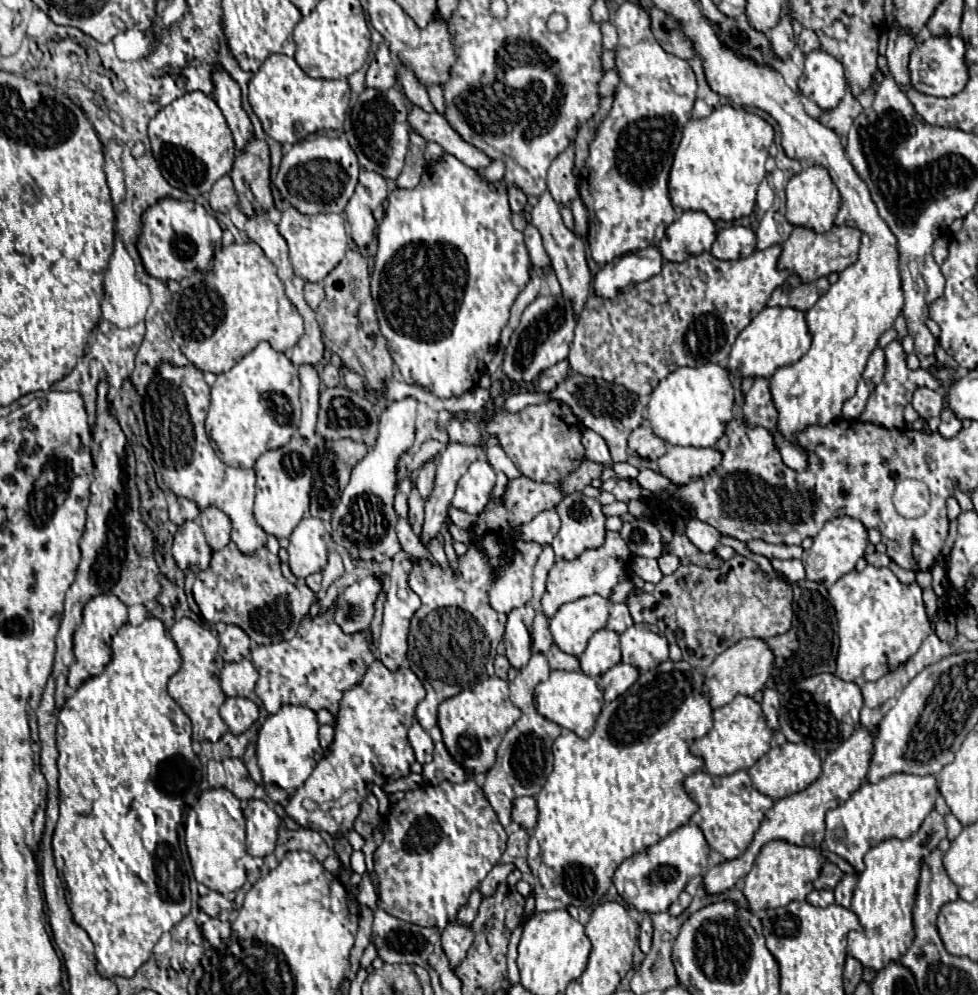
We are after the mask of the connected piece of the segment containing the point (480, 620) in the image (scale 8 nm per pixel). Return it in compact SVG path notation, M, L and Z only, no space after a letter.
M471 544L465 556L457 558L457 568L451 568L451 566L443 568L439 564L433 564L427 558L413 560L413 568L409 572L409 586L421 598L421 608L411 618L407 660L409 660L409 668L415 672L415 676L423 682L427 690L427 696L415 708L415 718L425 730L437 724L437 706L443 700L495 674L493 660L497 656L497 644L501 642L503 630L505 630L505 614L495 612L489 606L489 588L495 582L495 576L497 576L495 568L489 564L483 548L479 548L477 544Z

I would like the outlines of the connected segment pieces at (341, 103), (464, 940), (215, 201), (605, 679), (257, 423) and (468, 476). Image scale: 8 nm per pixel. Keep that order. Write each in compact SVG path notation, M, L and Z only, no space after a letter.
M271 54L249 82L249 102L259 116L263 130L281 144L295 144L317 130L343 130L345 112L349 108L347 80L321 80L307 76L295 58Z
M449 922L449 926L441 932L441 944L443 950L451 962L451 966L459 966L461 960L465 958L469 946L473 944L473 930L467 924L461 922Z
M223 176L213 184L209 192L209 204L215 212L223 212L223 214L227 214L231 208L237 206L237 194L233 190L233 182L229 176Z
M623 662L613 666L605 674L601 674L597 678L597 684L599 684L599 690L605 696L605 702L611 702L617 696L621 696L637 680L637 676L639 676L637 668L629 666L629 664L623 664Z
M259 342L229 372L217 376L211 386L211 408L207 432L217 444L219 458L235 468L253 468L257 458L273 448L285 446L299 426L299 378L297 368L267 342Z
M475 460L457 484L453 506L469 514L479 514L491 500L491 490L495 486L495 470L487 460Z

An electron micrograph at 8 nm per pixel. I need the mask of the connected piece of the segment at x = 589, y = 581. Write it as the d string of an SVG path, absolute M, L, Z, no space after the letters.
M607 532L605 544L601 548L597 548L597 550L585 550L585 554L581 554L581 558L577 558L577 562L561 562L561 560L557 560L555 566L551 568L551 572L549 572L549 578L547 578L547 592L541 598L543 614L547 618L553 618L555 612L563 604L573 602L573 600L583 598L583 596L599 594L599 596L607 598L611 594L611 588L617 582L627 580L629 562L631 562L629 546L625 546L625 542L621 542L621 536L617 532Z

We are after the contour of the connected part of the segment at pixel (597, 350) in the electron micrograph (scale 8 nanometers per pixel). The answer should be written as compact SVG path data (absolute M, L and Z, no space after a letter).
M781 246L755 250L747 258L729 262L717 260L705 252L697 258L687 258L681 264L663 262L663 270L657 276L637 284L627 294L617 294L611 300L589 296L589 302L579 316L575 340L569 350L571 368L583 376L603 378L611 384L625 386L637 396L649 396L651 390L657 388L657 382L681 366L699 368L709 362L717 364L725 360L737 334L765 308L765 302L771 298L773 290L789 278L787 270L777 270L779 256Z

